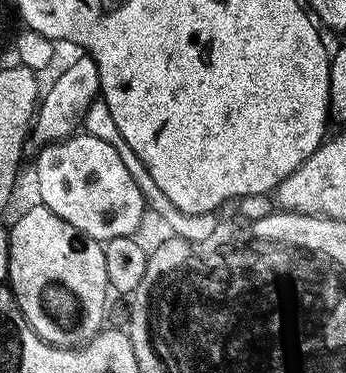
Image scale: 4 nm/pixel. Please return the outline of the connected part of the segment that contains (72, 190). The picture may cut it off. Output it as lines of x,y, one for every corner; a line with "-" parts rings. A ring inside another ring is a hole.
84,131
78,132
65,140
44,146
35,161
39,175
42,205
46,205
59,219
67,219
71,227
75,227
83,235
94,237
96,241
106,242
116,237
132,237
140,227
146,212
146,194
141,194
137,181
131,170
125,166
121,158
120,148
110,147
103,139
95,139
95,135

